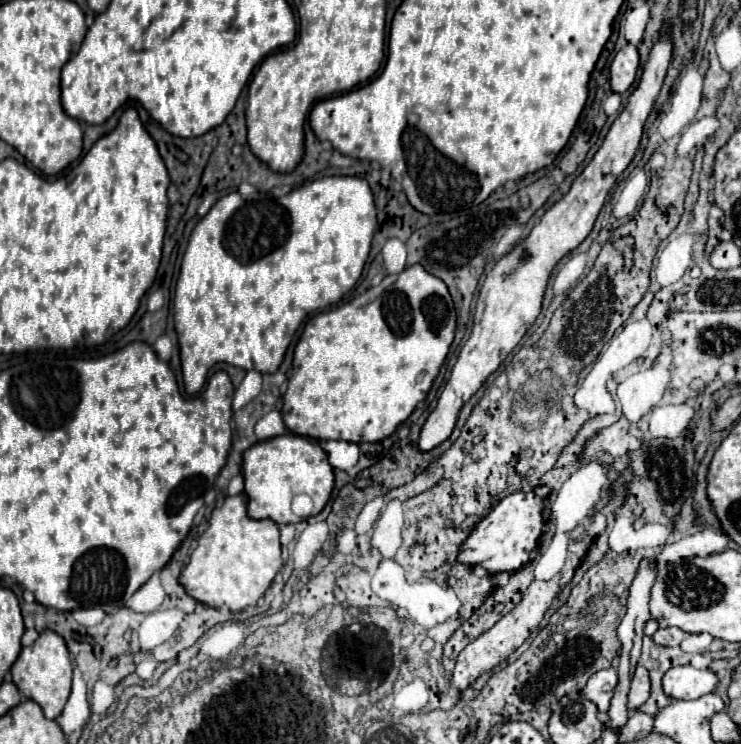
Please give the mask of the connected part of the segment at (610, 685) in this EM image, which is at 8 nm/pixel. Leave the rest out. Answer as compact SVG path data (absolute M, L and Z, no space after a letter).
M614 668L600 670L600 672L596 672L588 680L588 684L586 684L586 688L582 692L596 706L600 704L600 712L608 712L610 700L612 700L612 692L616 688L616 680L618 680L618 676L616 676L616 670Z

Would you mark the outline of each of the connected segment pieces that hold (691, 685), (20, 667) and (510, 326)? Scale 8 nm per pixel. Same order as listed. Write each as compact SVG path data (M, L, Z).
M692 666L670 668L664 678L664 692L676 700L698 700L700 696L716 692L718 676L712 670L696 670Z
M52 630L42 632L30 648L22 648L10 674L12 674L12 682L22 692L22 696L26 700L34 700L42 708L44 716L48 716L50 720L60 716L70 696L70 684L72 684L72 664L62 636L58 636Z
M664 34L654 44L650 58L644 66L640 84L628 98L626 108L614 120L610 132L604 138L604 144L594 154L592 162L572 182L570 192L562 200L558 200L542 216L540 224L536 224L532 228L532 232L520 244L516 244L510 254L500 258L494 264L494 268L488 272L488 276L480 288L480 294L478 294L472 334L470 334L468 342L464 344L464 348L460 350L460 356L450 372L450 378L442 390L436 410L428 416L426 424L422 426L422 432L418 438L420 452L430 452L450 438L462 406L482 388L486 378L498 370L498 366L506 360L506 356L516 348L516 344L522 340L522 336L534 324L536 316L540 314L542 296L544 296L552 268L568 252L578 248L582 244L582 240L592 232L592 226L608 196L608 190L614 186L616 178L626 170L626 166L632 162L632 158L640 146L644 124L652 112L652 106L662 88L666 70L670 66L670 54L672 54L672 42Z

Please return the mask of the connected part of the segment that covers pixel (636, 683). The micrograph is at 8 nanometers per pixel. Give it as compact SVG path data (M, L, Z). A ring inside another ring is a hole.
M638 666L632 678L632 688L628 694L628 708L638 710L650 696L650 676L644 666Z

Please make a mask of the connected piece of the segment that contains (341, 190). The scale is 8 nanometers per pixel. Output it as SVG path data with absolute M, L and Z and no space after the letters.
M328 176L328 178L320 178L314 180L290 194L278 196L278 198L270 198L268 194L262 192L254 192L246 198L242 198L238 192L232 192L224 198L220 198L210 212L196 224L188 248L184 252L182 258L182 266L180 266L180 276L176 282L176 292L174 292L174 328L178 334L178 346L180 346L180 360L182 360L182 374L184 374L184 390L188 396L196 396L204 384L206 384L206 374L208 368L216 362L226 362L232 364L236 368L242 370L256 370L260 374L274 374L282 360L284 354L298 330L298 326L302 324L302 320L318 310L328 308L330 304L338 302L344 292L348 292L362 276L364 264L368 260L368 252L370 252L370 242L374 236L374 230L378 227L377 210L374 206L374 198L370 192L370 186L366 180L362 178L352 178L352 176Z

